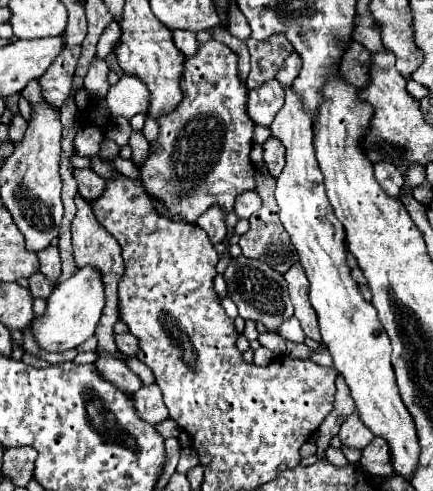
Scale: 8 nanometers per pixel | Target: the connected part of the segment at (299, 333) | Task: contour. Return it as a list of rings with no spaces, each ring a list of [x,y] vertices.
[[[289,317],[289,319],[285,319],[285,323],[281,323],[279,335],[285,337],[287,341],[293,341],[293,343],[301,343],[305,339],[305,333],[295,317]]]

